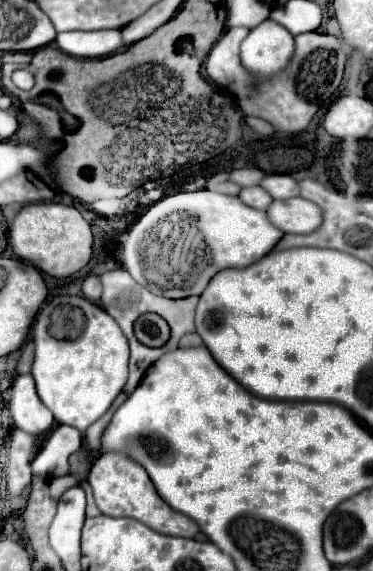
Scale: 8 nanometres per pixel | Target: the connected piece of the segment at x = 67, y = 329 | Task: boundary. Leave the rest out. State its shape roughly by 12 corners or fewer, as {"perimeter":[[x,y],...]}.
{"perimeter":[[82,296],[36,314],[32,376],[84,432],[122,392],[128,340]]}

